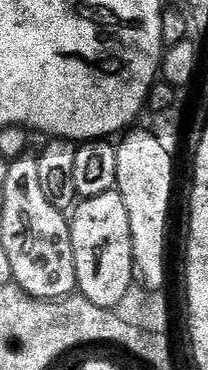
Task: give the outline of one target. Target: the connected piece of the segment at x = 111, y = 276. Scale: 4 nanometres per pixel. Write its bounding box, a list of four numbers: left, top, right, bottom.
[69,190,134,310]

